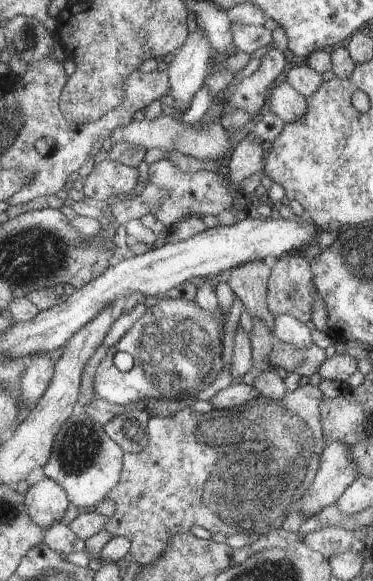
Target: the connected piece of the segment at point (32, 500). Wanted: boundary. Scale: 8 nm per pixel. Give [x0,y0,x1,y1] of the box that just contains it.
[25,477,70,528]

